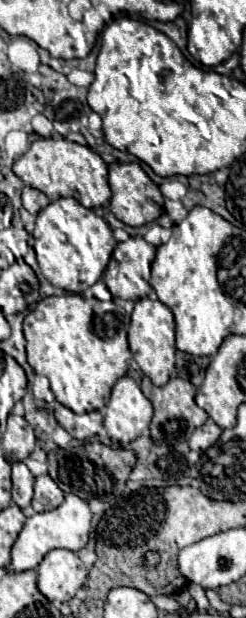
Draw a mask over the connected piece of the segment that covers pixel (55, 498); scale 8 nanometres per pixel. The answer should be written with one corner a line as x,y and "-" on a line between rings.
41,475
35,479
35,495
33,509
35,511
51,511
63,503
63,491
49,475

